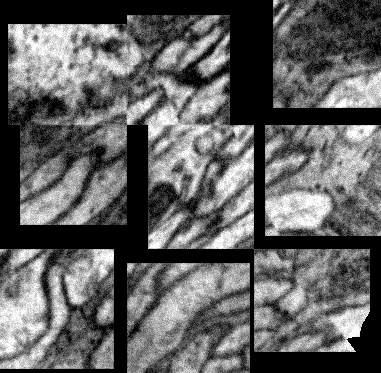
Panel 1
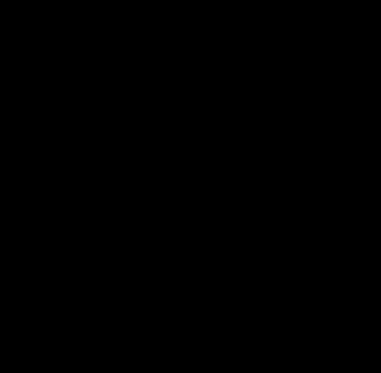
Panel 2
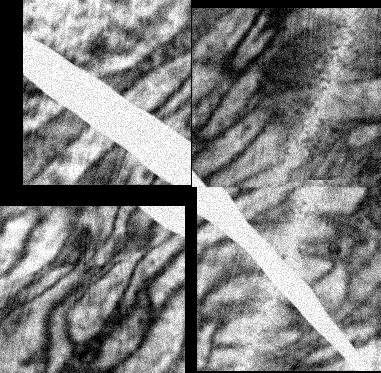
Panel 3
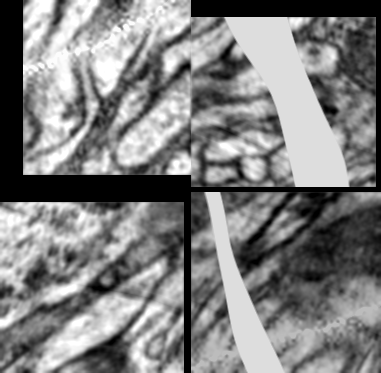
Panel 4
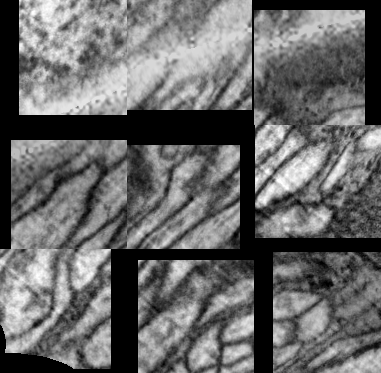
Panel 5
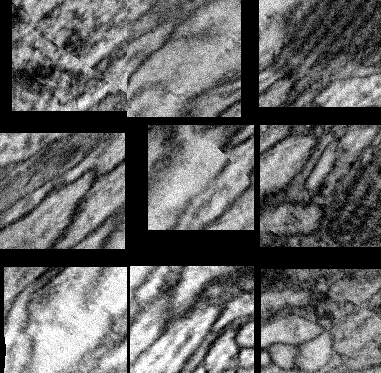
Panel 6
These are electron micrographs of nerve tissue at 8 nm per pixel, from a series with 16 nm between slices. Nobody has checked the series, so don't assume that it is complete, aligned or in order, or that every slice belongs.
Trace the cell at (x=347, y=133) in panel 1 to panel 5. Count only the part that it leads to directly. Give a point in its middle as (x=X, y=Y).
(x=376, y=138)

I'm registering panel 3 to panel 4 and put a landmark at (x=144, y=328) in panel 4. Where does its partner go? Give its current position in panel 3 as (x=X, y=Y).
(x=185, y=102)

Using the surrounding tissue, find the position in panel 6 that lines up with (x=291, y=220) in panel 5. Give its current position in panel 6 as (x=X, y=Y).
(x=283, y=219)

